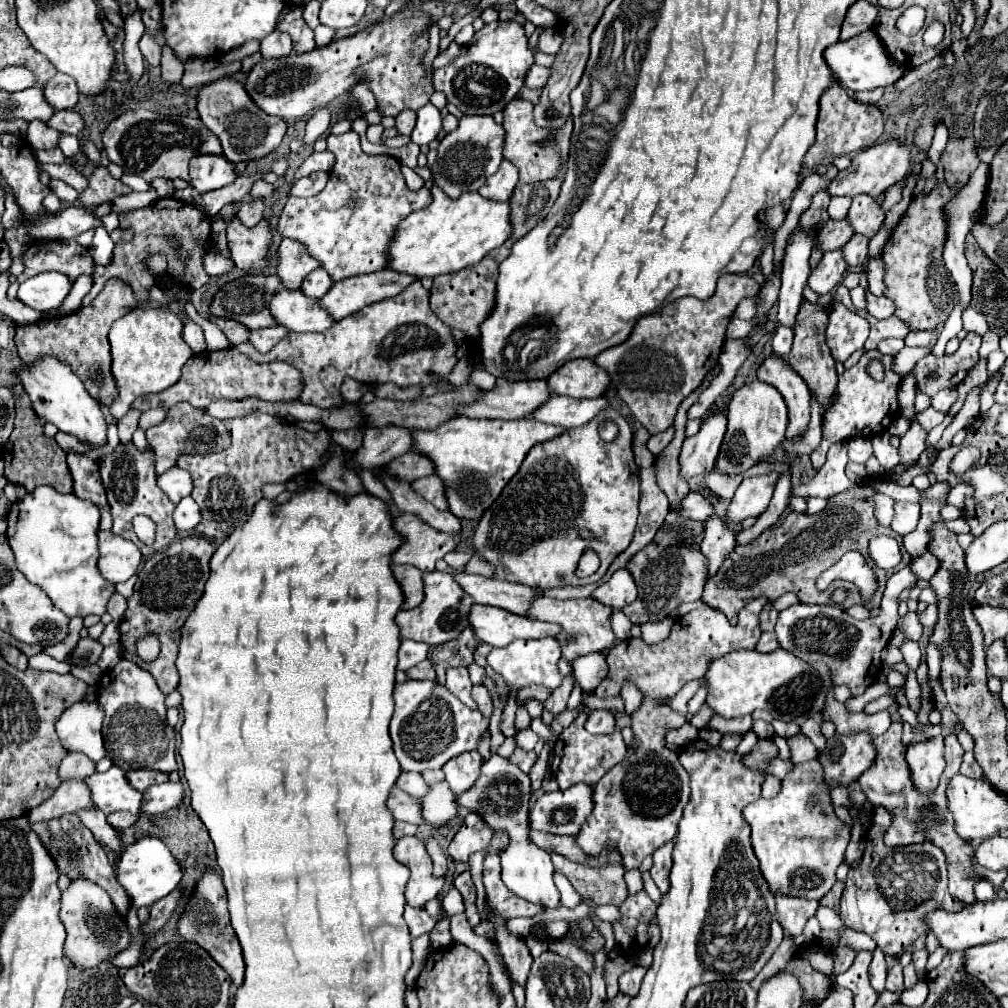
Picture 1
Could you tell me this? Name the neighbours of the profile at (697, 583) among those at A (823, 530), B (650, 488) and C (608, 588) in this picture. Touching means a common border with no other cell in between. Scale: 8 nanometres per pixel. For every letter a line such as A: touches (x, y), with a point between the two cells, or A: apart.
A: touches (703, 587)
B: touches (637, 552)
C: touches (635, 585)

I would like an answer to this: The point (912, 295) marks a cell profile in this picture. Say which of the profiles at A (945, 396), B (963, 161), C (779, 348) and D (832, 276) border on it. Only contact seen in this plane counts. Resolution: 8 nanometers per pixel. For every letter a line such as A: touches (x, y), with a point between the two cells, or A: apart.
A: apart
B: touches (952, 186)
C: apart
D: apart

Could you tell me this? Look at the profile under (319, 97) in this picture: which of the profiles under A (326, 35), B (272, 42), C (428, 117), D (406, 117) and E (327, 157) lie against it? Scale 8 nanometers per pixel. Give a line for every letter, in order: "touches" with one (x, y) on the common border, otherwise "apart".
A: touches (326, 45)
B: touches (278, 58)
C: touches (422, 106)
D: touches (404, 109)
E: apart

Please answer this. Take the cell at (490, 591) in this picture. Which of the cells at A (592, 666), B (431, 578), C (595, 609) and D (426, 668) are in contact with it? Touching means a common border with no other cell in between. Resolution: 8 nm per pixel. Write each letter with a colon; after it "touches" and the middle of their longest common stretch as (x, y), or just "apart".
A: apart
B: touches (462, 589)
C: touches (530, 603)
D: apart

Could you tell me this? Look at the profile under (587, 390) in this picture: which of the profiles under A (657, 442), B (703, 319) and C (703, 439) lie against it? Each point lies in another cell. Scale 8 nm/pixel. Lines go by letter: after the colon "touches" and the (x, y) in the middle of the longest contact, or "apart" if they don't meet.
A: apart
B: touches (604, 370)
C: apart

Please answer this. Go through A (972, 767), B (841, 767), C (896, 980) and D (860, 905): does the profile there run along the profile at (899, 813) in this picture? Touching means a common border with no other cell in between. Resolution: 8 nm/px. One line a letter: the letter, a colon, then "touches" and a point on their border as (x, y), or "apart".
A: touches (961, 761)
B: touches (874, 759)
C: apart
D: touches (916, 843)

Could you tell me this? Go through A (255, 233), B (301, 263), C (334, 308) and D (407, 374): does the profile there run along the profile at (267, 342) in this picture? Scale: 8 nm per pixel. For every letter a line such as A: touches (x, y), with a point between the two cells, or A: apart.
A: apart
B: apart
C: apart
D: touches (270, 349)

